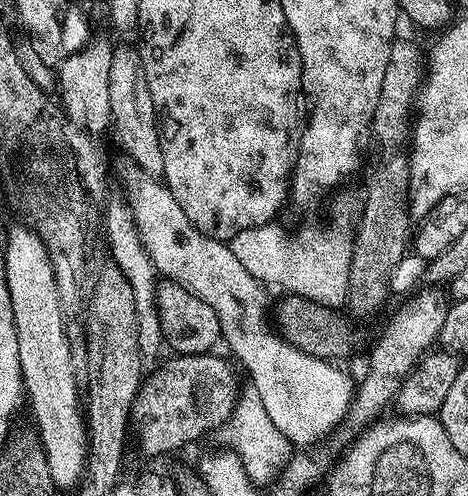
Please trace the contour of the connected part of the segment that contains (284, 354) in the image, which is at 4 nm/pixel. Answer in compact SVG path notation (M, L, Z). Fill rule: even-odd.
M133 168L127 173L125 200L156 274L181 283L213 307L222 340L231 348L230 356L247 368L255 383L253 391L261 399L269 419L273 419L292 446L311 447L326 438L351 406L353 381L351 385L335 363L298 350L278 336L270 324L267 326L264 282L245 271L228 242L197 231L197 227L189 223L189 215L185 215L181 203L173 199L173 191L158 176Z

